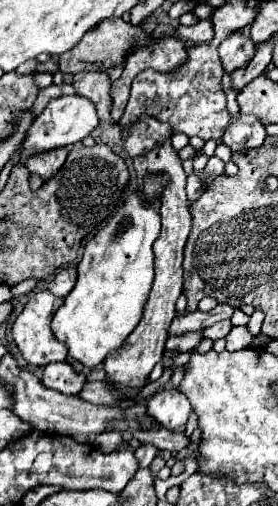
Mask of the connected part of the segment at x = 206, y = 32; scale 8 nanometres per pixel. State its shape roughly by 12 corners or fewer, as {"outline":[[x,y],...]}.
{"outline":[[209,20],[179,26],[175,36],[187,42],[211,42]]}

